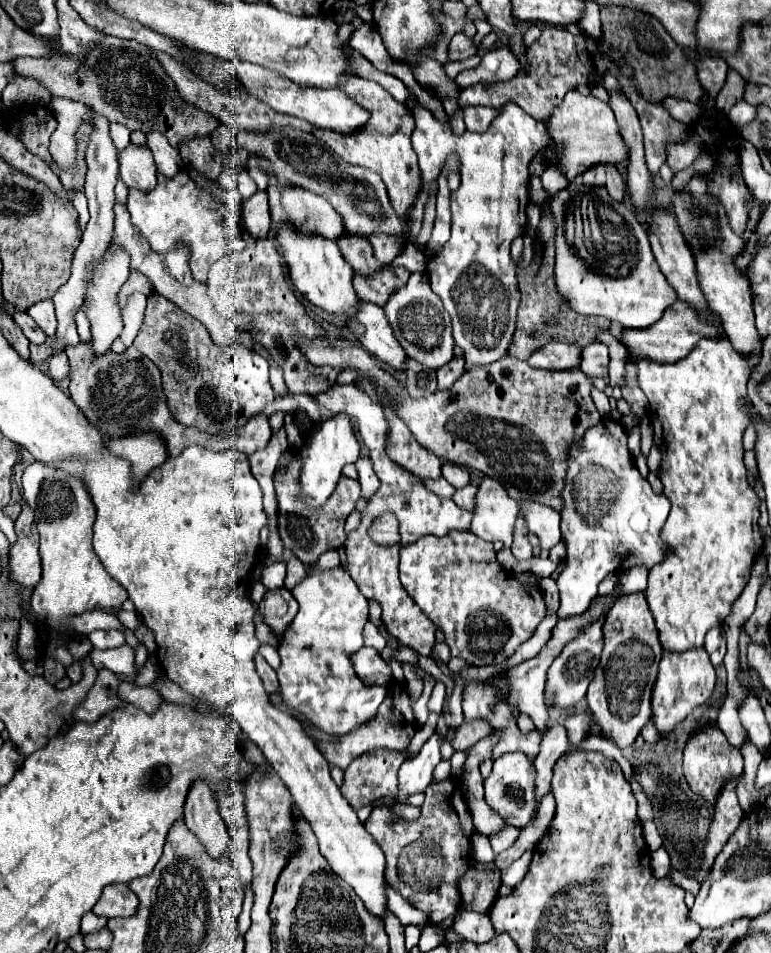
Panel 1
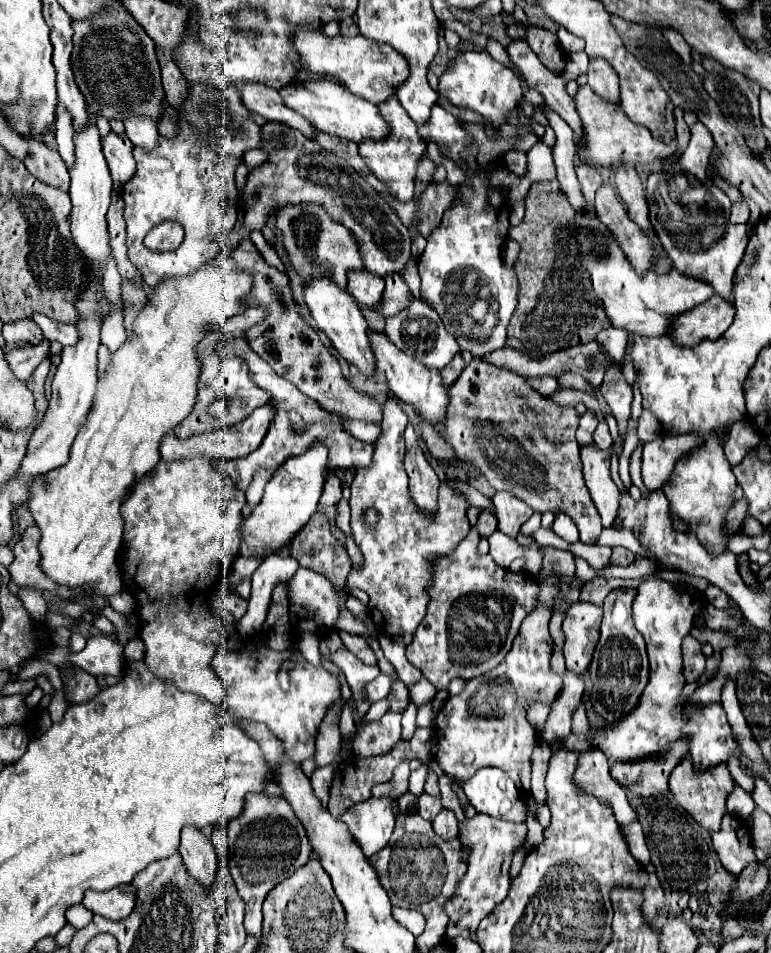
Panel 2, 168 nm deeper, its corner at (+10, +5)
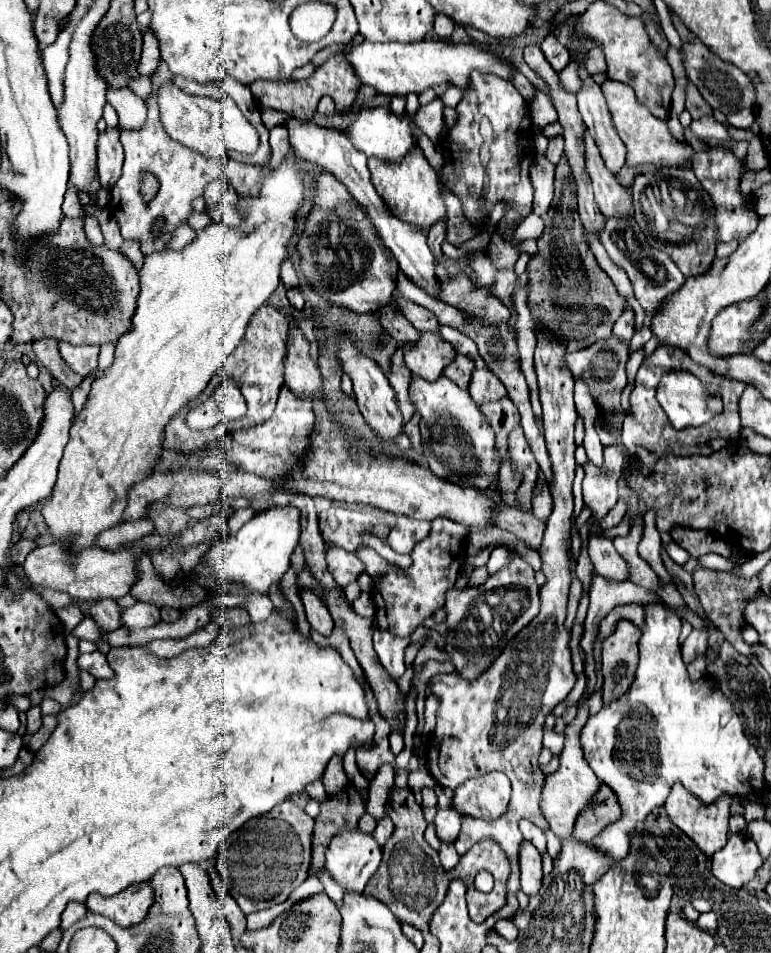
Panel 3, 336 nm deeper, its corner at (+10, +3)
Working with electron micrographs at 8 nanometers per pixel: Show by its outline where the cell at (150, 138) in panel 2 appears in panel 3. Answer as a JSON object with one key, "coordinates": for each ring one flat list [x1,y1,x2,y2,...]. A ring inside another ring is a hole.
{"coordinates":[[108,88,106,90,108,104,114,106,120,118,122,130,138,130,146,118,146,106,142,98,138,98,128,88]]}

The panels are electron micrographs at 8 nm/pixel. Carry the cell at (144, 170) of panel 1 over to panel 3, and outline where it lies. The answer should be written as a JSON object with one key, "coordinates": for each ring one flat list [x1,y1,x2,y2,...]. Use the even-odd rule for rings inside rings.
{"coordinates":[[108,128,106,132,100,134,100,138,96,142,100,184,106,190,112,188,112,182,116,182,116,178,120,178,120,170,122,170,122,162,124,162,124,150,120,146,118,134,120,134,118,128]]}

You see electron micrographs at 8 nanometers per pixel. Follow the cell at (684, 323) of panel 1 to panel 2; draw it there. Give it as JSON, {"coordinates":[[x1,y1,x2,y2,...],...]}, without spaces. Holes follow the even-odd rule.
{"coordinates":[[712,296,692,310,676,314,670,324,670,340,678,346,696,346,702,338,716,340,734,320,734,306,720,296]]}

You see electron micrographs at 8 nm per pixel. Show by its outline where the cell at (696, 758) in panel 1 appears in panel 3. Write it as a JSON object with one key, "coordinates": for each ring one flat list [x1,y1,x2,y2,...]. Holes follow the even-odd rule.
{"coordinates":[[674,786,664,802,668,818,700,848,700,852,710,860,714,852,724,848,728,840,728,818,730,818,730,798,718,798,712,806,704,806,702,802,696,802,688,790,682,786]]}

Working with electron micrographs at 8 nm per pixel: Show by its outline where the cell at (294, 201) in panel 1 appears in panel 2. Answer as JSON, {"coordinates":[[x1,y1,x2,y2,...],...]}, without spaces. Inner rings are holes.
{"coordinates":[[284,206,276,214,276,228,282,234,282,246,292,268,304,280,308,280,308,276,316,276,316,272,330,272,330,276,340,282,342,288,346,288,346,272,352,268,364,268,352,232,340,222,332,220,320,206]]}

